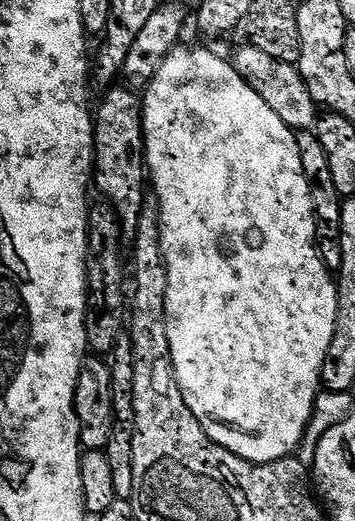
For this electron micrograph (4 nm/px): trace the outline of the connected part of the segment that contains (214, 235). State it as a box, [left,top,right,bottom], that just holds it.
[141,44,338,464]

